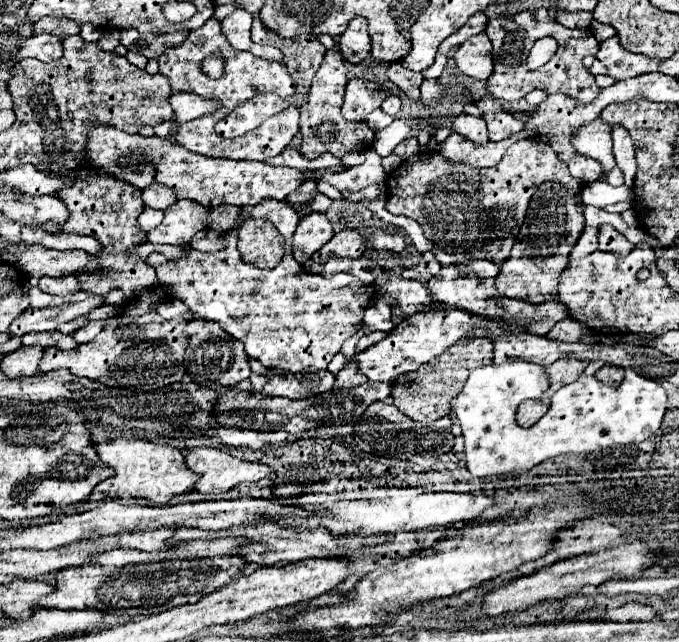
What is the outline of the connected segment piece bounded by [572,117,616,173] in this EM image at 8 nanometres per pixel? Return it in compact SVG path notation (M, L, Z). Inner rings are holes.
M600 117L576 129L576 133L572 133L572 145L578 153L600 161L604 173L610 173L610 169L616 165L616 159L612 155L610 125L604 123Z

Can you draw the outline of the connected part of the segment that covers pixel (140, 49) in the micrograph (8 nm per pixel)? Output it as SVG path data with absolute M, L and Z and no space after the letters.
M124 29L120 31L120 43L132 51L140 53L146 59L158 59L168 47L178 45L182 37L186 37L188 31L176 31L170 35L156 35L156 33L138 33L134 29Z

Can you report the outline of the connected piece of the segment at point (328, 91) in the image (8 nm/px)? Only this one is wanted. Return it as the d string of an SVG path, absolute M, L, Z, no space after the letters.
M336 43L334 49L326 51L324 61L314 75L308 103L304 103L300 107L300 133L302 133L300 153L306 159L316 159L322 153L332 153L336 157L342 157L350 151L366 151L372 145L374 131L368 127L368 123L366 121L346 121L340 113L346 83L348 83L348 71L344 67L344 59L342 59L340 47Z

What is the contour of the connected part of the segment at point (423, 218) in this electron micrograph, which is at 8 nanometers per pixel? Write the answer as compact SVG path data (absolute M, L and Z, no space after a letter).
M518 141L498 165L488 169L450 163L438 151L418 153L388 175L386 209L392 215L416 219L424 235L448 253L480 255L502 265L520 231L520 221L524 221L524 209L528 209L530 197L544 181L562 183L576 193L582 189L582 183L570 175L568 165L544 141Z

